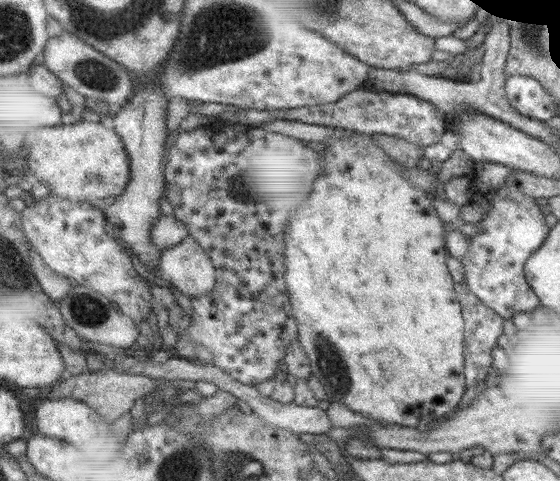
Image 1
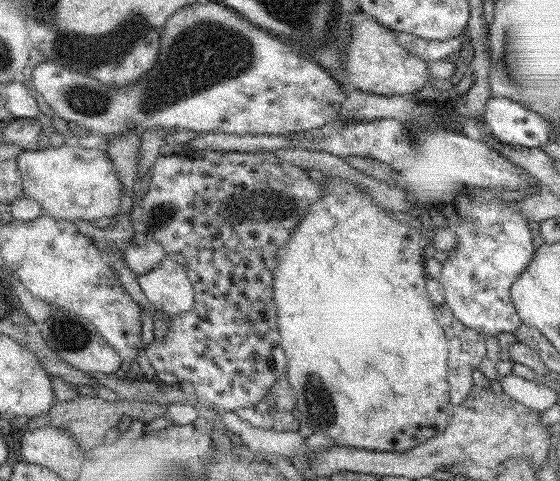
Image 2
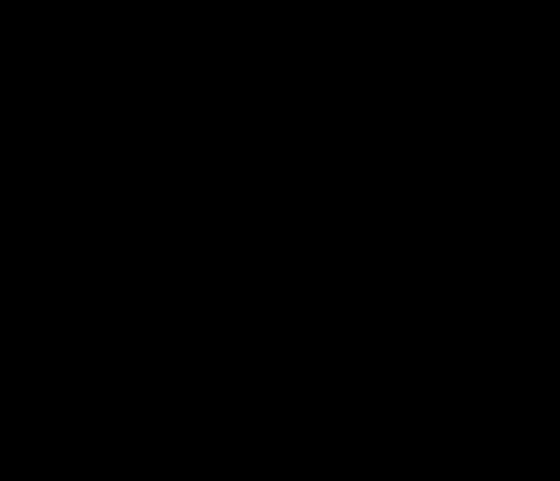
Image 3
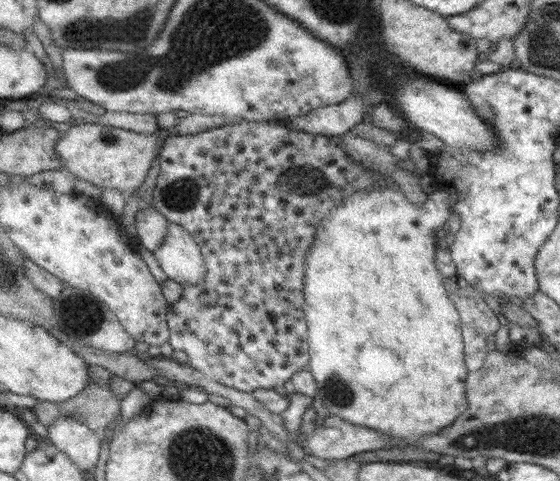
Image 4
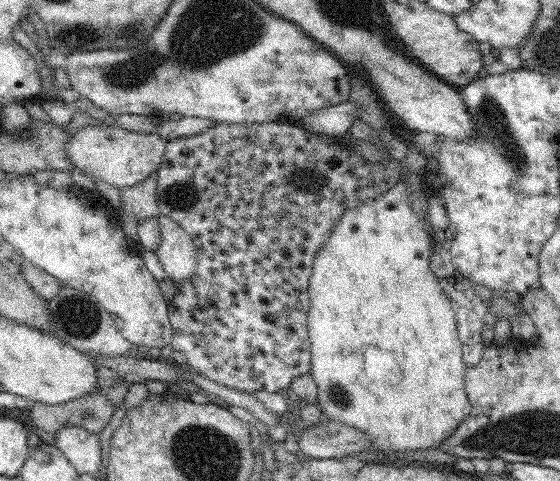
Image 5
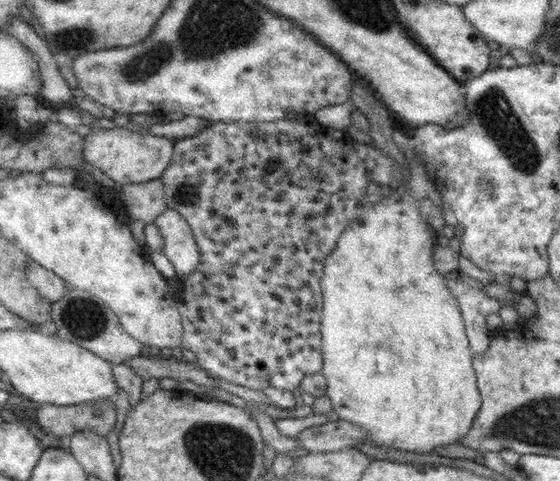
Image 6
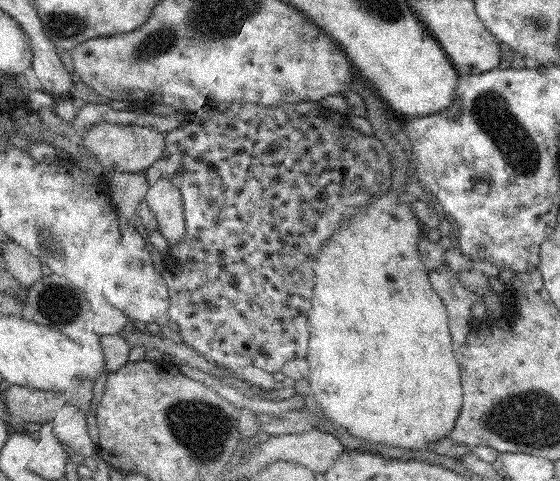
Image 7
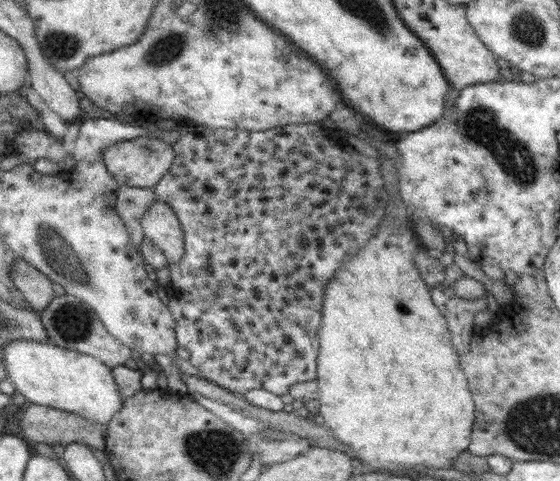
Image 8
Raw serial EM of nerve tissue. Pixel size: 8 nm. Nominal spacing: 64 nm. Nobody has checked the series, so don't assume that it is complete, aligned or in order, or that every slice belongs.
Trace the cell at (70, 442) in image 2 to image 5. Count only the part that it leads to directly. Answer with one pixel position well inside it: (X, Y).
(83, 450)

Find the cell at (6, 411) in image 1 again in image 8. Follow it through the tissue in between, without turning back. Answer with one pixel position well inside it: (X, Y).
(1, 460)

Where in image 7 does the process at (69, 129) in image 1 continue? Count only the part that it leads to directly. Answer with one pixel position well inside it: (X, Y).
(120, 147)

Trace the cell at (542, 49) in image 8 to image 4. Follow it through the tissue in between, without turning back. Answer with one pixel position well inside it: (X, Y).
(501, 16)

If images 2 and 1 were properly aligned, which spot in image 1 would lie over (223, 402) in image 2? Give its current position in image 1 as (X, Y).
(240, 378)

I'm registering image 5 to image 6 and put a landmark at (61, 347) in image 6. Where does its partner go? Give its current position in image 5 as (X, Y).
(52, 347)

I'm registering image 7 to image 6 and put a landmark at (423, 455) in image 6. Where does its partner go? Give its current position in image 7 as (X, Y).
(399, 446)

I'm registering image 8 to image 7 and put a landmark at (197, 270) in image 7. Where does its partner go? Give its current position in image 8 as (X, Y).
(201, 297)

